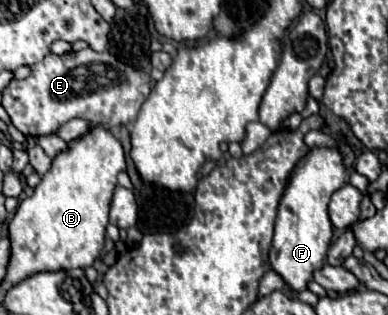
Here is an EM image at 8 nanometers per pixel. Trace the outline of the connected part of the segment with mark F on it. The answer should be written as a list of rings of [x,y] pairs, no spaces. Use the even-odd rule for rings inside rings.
[[[315,147],[301,159],[295,167],[285,195],[279,203],[275,235],[269,251],[269,265],[281,279],[291,287],[291,291],[307,289],[307,283],[313,281],[313,273],[323,267],[325,255],[333,237],[333,225],[327,215],[327,205],[339,187],[349,181],[349,171],[343,165],[343,157],[337,149]]]

